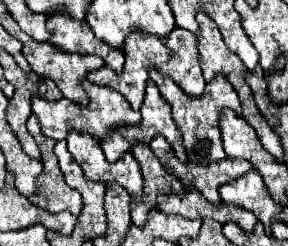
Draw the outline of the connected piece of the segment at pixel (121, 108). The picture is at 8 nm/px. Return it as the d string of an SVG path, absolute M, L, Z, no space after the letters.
M83 79L83 89L89 97L89 105L83 107L79 103L73 103L69 99L59 99L59 101L45 101L41 99L39 95L35 95L35 99L31 101L33 103L33 113L39 117L39 125L41 125L41 131L43 135L55 139L55 141L61 141L67 137L67 133L71 129L79 131L79 133L89 133L89 135L95 135L99 141L103 141L103 137L109 133L111 127L119 127L119 125L133 125L133 123L139 123L141 121L141 113L139 111L133 111L131 105L123 99L121 93L109 89L109 87L99 87L99 85L93 85L91 81Z

